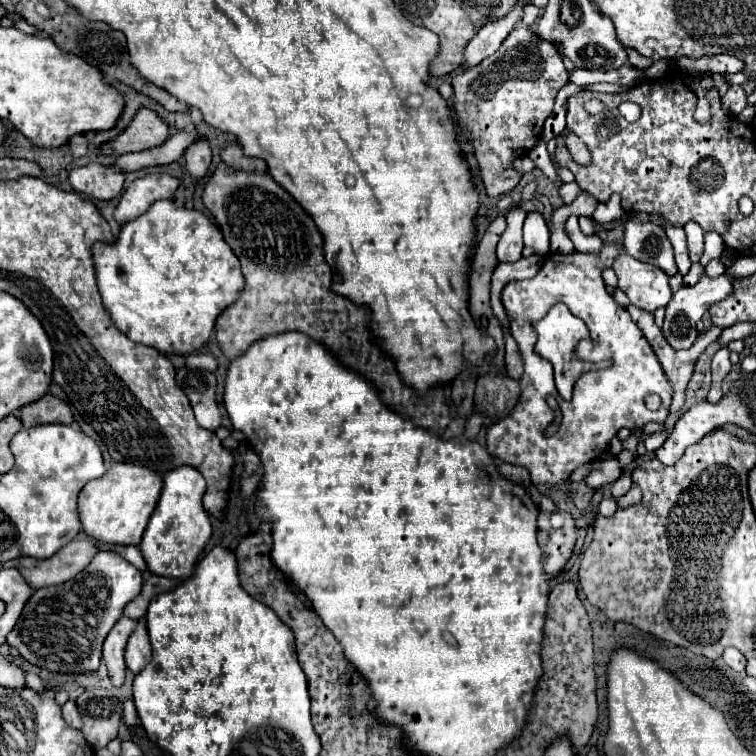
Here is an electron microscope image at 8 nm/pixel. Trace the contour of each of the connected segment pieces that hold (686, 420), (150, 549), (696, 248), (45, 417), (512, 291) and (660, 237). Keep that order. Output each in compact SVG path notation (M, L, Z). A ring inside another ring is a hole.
M735 385L731 387L731 391L719 401L719 403L709 403L709 401L703 401L703 403L697 403L697 405L693 405L687 413L683 413L681 415L681 419L675 423L675 429L673 429L673 433L669 435L669 439L655 451L655 455L657 455L657 459L661 461L661 463L665 463L665 465L673 465L675 461L679 461L681 459L681 455L685 453L685 449L689 447L689 445L693 445L693 443L697 443L703 435L707 435L707 433L711 433L713 429L717 429L719 425L725 425L725 423L735 423L735 425L739 425L739 427L743 427L743 429L755 429L755 421L753 421L753 417L751 417L751 413L747 413L749 409L747 409L747 405L743 403L741 405L741 401L737 399L737 389L735 389Z
M181 465L163 475L161 497L139 543L139 549L151 573L177 579L187 579L193 575L197 557L211 539L211 521L201 503L203 493L205 493L205 479L199 475L195 467Z
M689 221L683 229L685 229L685 235L687 235L689 257L691 257L693 263L697 263L703 255L703 247L705 247L705 231L701 229L701 225L695 225L695 221Z
M45 395L43 399L21 407L21 423L23 427L39 425L39 423L73 423L73 415L69 407L53 395Z
M609 243L603 245L601 255L561 255L551 253L541 265L541 271L523 281L511 281L505 285L501 301L507 311L509 331L519 345L519 353L523 357L523 377L519 379L521 395L517 399L515 409L487 427L487 451L511 465L523 465L531 473L531 481L535 485L557 487L563 485L569 475L583 463L591 459L599 459L619 429L629 427L641 429L643 425L657 421L665 423L667 409L673 397L673 385L667 383L663 367L659 365L655 351L631 321L625 307L617 305L607 291L601 271L611 267L613 259L619 255L619 247ZM555 303L565 303L579 319L583 319L589 327L589 341L579 341L575 355L581 361L603 361L609 359L613 365L605 371L585 373L573 387L573 399L563 403L561 409L561 425L555 435L545 435L545 429L555 421L555 411L549 407L547 399L559 397L551 363L545 363L535 355L535 331L533 321L539 321ZM657 393L663 401L661 409L649 411L645 407L645 397Z
M625 221L623 247L631 257L635 257L643 263L651 263L651 265L663 269L667 275L677 273L671 243L669 243L665 231L655 223Z

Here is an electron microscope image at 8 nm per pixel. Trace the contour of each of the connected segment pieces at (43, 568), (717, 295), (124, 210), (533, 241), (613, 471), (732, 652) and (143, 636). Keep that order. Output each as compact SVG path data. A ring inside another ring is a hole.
M79 537L67 543L49 559L33 559L33 557L19 557L15 561L5 563L5 567L15 567L23 575L23 579L33 587L51 587L73 579L79 571L83 571L91 557L97 553L97 545L89 537Z
M723 271L719 277L709 277L707 273L703 273L699 277L699 281L691 287L681 287L679 291L673 293L669 305L667 305L667 313L665 313L665 323L663 323L663 335L669 341L669 345L673 349L689 349L693 345L693 341L697 339L697 331L695 331L695 323L703 317L703 313L717 301L721 301L723 297L727 297L729 293L733 293L733 283L735 283L735 275Z
M151 173L135 179L125 193L115 211L117 223L127 223L149 209L153 201L171 199L179 187L179 179L167 173Z
M529 213L523 225L523 243L531 247L537 257L545 257L549 253L549 229L541 213Z
M607 455L605 461L597 463L595 469L585 477L585 483L587 483L587 487L591 487L593 491L597 491L599 487L611 483L613 479L619 479L619 475L621 475L621 467L619 467L615 455Z
M735 647L725 649L723 661L725 661L731 669L735 669L735 671L739 671L739 673L745 671L745 663L747 663L747 661L745 661L745 655L743 655L739 649L735 649Z
M145 619L139 621L137 629L131 633L125 649L125 663L127 669L137 675L147 663L151 661L151 645L149 645L149 635L145 627Z

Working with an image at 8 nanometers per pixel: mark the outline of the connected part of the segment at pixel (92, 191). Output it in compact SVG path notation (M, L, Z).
M91 163L85 167L77 167L69 173L69 185L87 197L109 201L117 197L123 189L125 177L115 167L105 167L99 163Z

